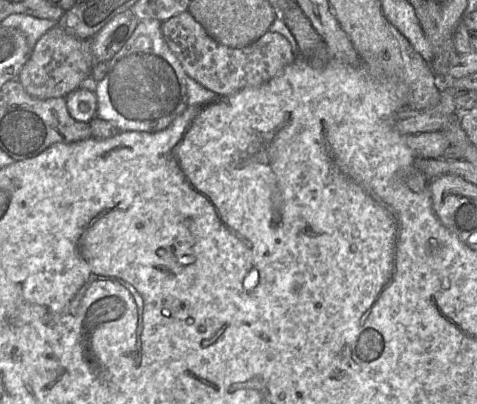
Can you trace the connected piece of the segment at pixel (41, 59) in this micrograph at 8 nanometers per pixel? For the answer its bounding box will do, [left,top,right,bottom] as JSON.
[18,23,95,100]

